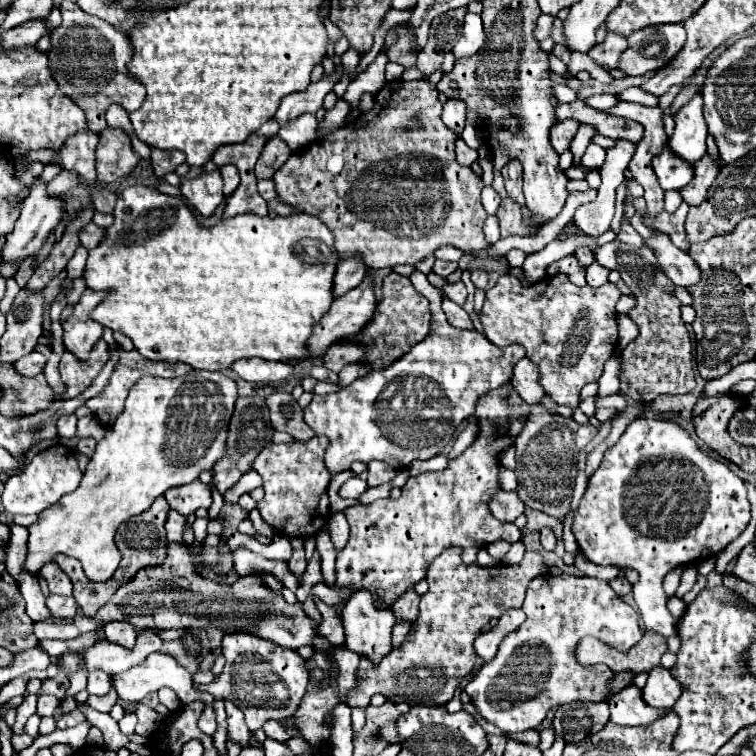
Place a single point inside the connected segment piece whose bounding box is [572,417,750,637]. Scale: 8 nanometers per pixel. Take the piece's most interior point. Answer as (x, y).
(685, 506)

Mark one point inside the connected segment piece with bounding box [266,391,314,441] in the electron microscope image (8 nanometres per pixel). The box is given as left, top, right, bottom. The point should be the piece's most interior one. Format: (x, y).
(284, 412)

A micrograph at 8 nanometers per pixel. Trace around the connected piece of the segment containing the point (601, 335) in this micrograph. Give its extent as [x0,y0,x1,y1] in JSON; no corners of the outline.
[480,273,620,411]

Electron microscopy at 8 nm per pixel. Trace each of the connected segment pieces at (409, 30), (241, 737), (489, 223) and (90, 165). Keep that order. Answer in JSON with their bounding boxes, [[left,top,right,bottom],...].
[[386,23,416,67],[226,701,250,747],[484,215,500,243],[54,129,98,184]]

